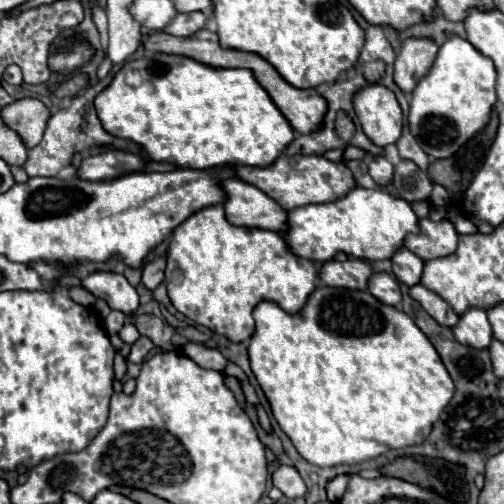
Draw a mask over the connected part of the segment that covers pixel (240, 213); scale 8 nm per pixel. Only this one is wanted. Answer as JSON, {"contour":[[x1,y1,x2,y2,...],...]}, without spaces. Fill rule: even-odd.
{"contour":[[239,178,225,180,223,186,229,196,223,206,231,224,285,232,285,210,273,198,265,196,265,192]]}

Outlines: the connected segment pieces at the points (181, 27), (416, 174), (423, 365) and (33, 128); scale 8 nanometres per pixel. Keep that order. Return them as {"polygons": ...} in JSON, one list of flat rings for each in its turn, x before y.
{"polygons":[[[189,12,189,14,177,14,171,24,167,28,163,28,165,32,173,34,173,36,193,36,193,32,199,32,201,28,205,28,207,24,207,16,203,12]],[[401,160,395,166,393,186,397,194,407,202,429,202,431,204,431,180,413,162]],[[319,286,311,292,307,304,303,306,303,310,299,314,289,314,285,310,281,310,281,306,277,306,275,302,263,300,253,308,253,318,255,318,255,332,249,340,249,362,251,362,251,370,271,406,271,412,277,420,277,424,281,426,281,430,291,438,293,446,297,448,297,452,311,464,315,466,337,466,337,464,357,464,369,458,375,458,379,454,383,454,389,448,401,448,401,446,409,446,409,444,421,444,429,432,431,432,431,424,441,416,443,408,447,406,447,402,451,400,455,388,453,388,453,380,449,376,449,372,445,370,445,366,441,364,441,358,437,356,437,350,433,348,433,344,429,342,429,338,421,332,421,328,417,328,417,324,413,324,413,320,401,312,395,306,385,306,383,302,379,302,375,296,371,296,369,292,357,292,357,290,345,290,345,288,329,288,329,286]],[[23,98,5,106,1,110,1,116,5,124,23,138,25,146,33,148,41,142,51,110,47,108,47,104,43,104,37,98]]]}

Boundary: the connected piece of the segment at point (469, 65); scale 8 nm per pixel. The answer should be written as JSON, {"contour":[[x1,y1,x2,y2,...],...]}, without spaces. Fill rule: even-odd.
{"contour":[[453,36,441,48,431,72,419,80,411,94,409,130,425,154,433,158,453,156,477,132,485,130,497,104,495,64,467,40]]}

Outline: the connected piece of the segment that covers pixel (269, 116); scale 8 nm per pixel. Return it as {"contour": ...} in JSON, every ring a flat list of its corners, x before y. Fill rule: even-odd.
{"contour":[[149,54,127,62,115,74,109,88,97,94,95,108,103,128,109,134,139,144,155,162,171,162,181,168,205,170,225,164,269,166,295,138,295,130,253,78,251,70,211,68,191,58,173,54]]}

